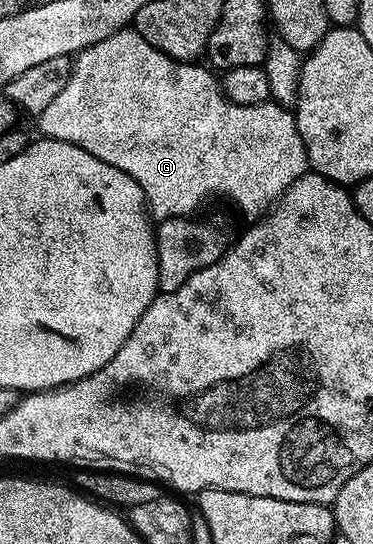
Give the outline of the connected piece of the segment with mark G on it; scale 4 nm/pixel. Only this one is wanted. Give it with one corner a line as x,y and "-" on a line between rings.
133,29
112,33
112,37
104,37
104,41
96,41
96,45
73,56
68,85
64,85
64,90
53,99
52,105
48,105
48,109
44,109
41,115
37,116
36,123
42,130
39,132
47,139
68,141
68,145
76,145
84,149
84,153
92,153
92,157
100,157
100,161
106,162
107,165
116,165
120,173
128,173
128,177
132,177
132,181
136,181
136,185
144,189
147,208
155,220
184,219
193,216
194,210
201,203
208,202
213,195
231,199
244,214
254,215
250,217
265,216
282,198
284,192
308,171
304,141
294,120
294,112
273,101
260,105
236,105
222,90
219,76
209,66
201,67
202,65
198,61
181,63
178,59
160,53
152,45
148,45
148,41
144,41
144,37
140,37
140,33

